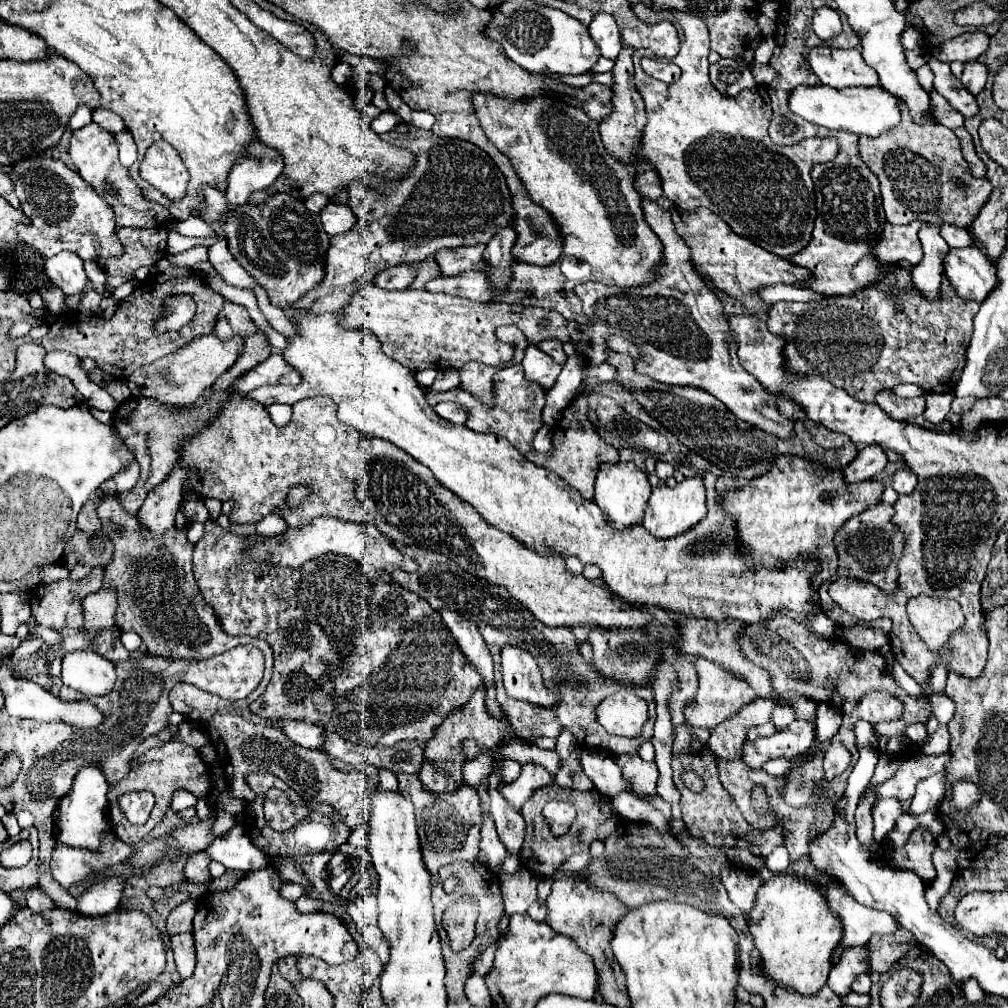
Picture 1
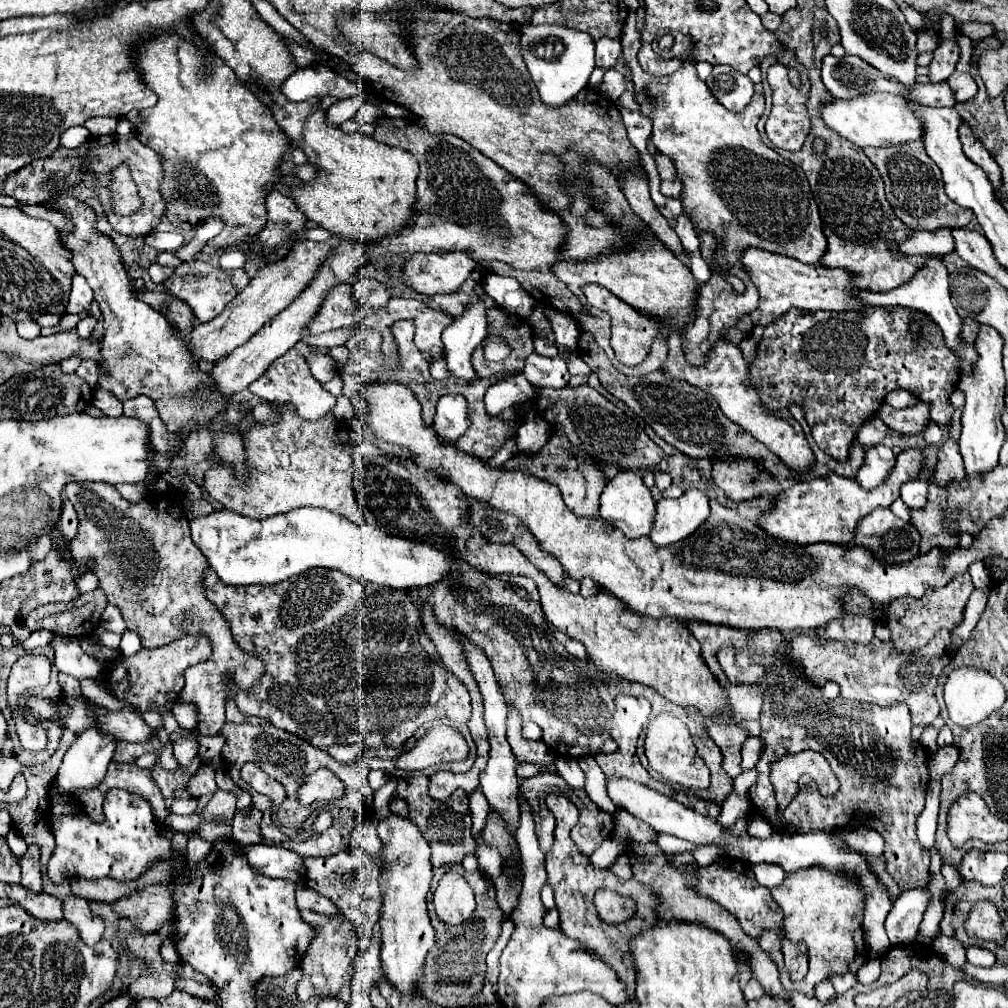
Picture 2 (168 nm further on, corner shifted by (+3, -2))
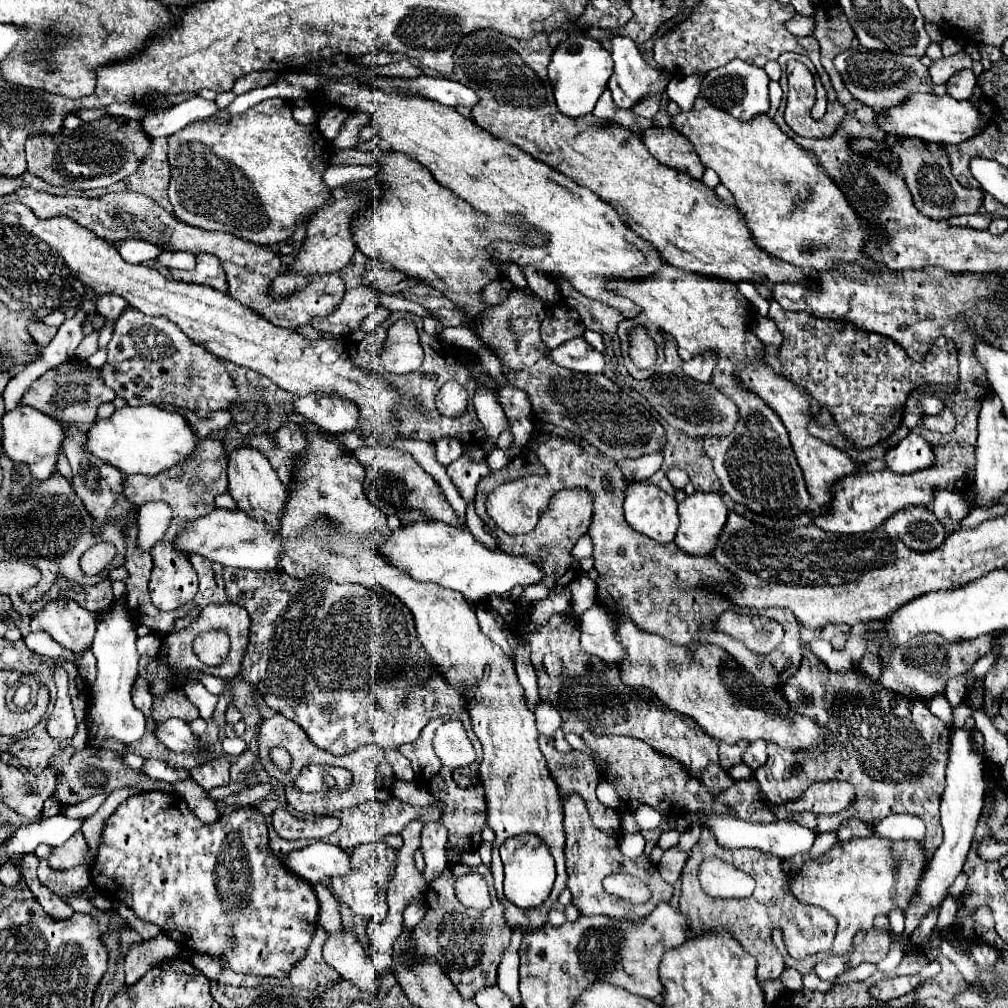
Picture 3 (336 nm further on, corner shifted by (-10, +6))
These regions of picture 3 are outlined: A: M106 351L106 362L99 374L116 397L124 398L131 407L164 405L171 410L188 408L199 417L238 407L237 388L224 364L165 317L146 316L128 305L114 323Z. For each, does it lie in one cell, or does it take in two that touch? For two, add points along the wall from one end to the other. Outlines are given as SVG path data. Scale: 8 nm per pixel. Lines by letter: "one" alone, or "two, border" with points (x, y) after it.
A: one

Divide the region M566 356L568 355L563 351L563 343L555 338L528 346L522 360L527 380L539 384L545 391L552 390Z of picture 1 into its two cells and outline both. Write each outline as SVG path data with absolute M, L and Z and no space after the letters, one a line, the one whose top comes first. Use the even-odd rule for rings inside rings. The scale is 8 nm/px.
M555 338L545 339L536 345L539 350L551 356L551 359L555 360L556 363L562 365L565 362L566 356L563 351L563 343Z
M536 345L528 346L525 350L522 367L527 380L539 384L545 391L552 390L562 369L562 365Z

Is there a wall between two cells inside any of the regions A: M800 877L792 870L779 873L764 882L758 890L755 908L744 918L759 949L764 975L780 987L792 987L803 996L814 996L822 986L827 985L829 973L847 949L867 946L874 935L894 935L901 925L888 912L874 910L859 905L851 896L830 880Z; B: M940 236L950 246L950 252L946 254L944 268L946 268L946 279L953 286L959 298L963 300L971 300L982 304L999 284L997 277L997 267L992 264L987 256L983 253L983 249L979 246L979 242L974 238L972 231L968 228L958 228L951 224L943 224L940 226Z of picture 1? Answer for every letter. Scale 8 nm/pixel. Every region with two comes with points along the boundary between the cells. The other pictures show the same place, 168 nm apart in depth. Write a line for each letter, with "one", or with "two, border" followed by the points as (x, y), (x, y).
A: two, border (818, 882), (842, 926), (842, 939), (831, 954), (834, 964)
B: two, border (978, 246), (952, 247), (950, 249)

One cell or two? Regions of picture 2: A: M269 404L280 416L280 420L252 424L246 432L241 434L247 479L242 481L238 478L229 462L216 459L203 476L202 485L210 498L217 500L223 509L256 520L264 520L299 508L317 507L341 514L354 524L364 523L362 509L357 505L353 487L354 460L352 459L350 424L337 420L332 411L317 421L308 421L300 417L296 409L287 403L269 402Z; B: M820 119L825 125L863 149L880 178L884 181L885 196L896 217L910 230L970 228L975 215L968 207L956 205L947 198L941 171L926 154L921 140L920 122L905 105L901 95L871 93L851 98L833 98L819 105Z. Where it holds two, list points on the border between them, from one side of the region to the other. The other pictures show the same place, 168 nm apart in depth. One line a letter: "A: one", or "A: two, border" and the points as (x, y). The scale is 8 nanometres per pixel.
A: one
B: two, border (920, 139), (916, 138), (886, 146), (866, 146), (863, 149)

